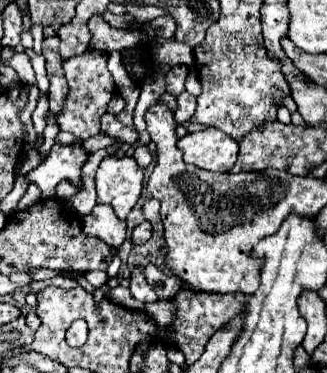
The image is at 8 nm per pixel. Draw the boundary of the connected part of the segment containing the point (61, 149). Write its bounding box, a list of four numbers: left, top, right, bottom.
[29,143,87,197]

